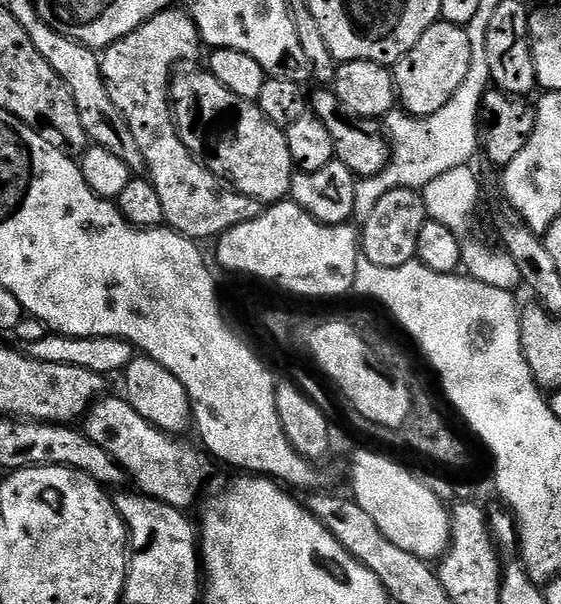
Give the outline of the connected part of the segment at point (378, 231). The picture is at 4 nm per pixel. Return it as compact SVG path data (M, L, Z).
M392 189L385 196L382 196L377 200L375 205L367 213L366 218L368 218L368 220L364 226L364 230L362 226L361 233L361 249L363 257L370 260L372 264L386 268L387 270L395 271L407 267L404 265L416 258L418 234L428 221L423 195L419 191L412 189Z

